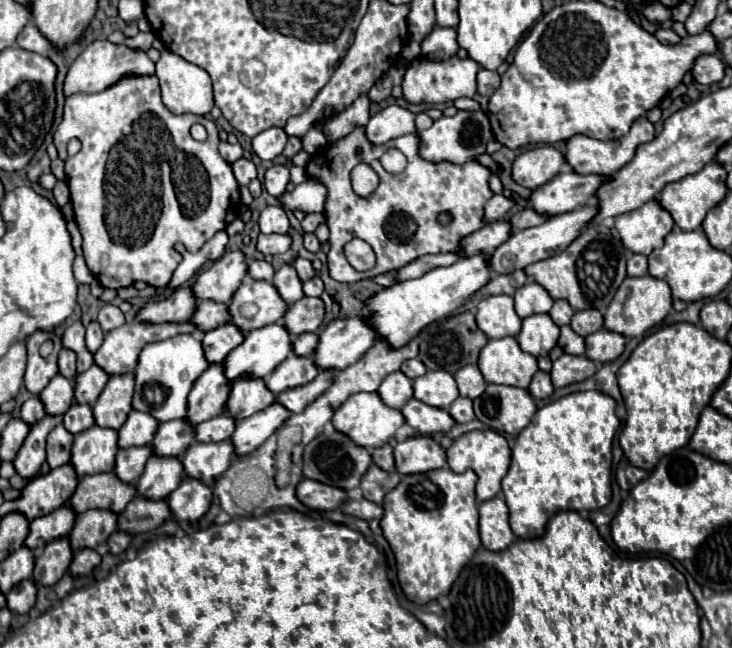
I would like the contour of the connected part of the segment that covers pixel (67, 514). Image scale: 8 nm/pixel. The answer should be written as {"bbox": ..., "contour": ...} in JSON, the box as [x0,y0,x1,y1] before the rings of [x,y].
{"bbox":[25,505,77,553],"contour":[[[61,505],[53,513],[45,517],[37,517],[37,521],[31,521],[31,531],[29,531],[25,545],[33,549],[35,553],[39,553],[45,547],[45,543],[59,539],[59,537],[67,537],[69,529],[73,529],[75,517],[77,513],[73,513],[69,505]]]}

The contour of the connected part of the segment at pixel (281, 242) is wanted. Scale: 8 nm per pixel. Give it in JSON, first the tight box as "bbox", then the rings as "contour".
{"bbox":[257,233,291,255],"contour":[[[271,233],[271,235],[259,235],[257,239],[257,249],[263,255],[275,255],[275,253],[285,253],[291,247],[291,237],[289,235],[279,235],[279,233]]]}

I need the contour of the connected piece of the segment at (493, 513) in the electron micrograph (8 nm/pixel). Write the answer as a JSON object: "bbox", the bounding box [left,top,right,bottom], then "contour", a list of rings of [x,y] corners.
{"bbox":[479,497,515,551],"contour":[[[501,497],[479,503],[479,535],[489,551],[503,551],[515,539],[509,527],[509,509]]]}

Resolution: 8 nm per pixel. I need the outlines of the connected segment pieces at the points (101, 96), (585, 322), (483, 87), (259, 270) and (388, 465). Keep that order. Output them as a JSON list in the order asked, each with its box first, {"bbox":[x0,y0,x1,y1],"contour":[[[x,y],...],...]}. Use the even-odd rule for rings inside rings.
[{"bbox":[53,77,239,289],"contour":[[[125,77],[121,79],[119,83],[115,83],[113,87],[101,91],[101,93],[73,93],[73,97],[69,97],[65,101],[65,109],[63,109],[63,121],[61,125],[57,127],[55,135],[53,135],[53,143],[59,151],[59,157],[65,159],[65,175],[69,177],[69,193],[71,193],[71,201],[73,201],[73,209],[75,209],[75,221],[79,225],[79,231],[83,235],[83,253],[85,253],[85,261],[87,261],[87,267],[91,269],[91,273],[99,279],[99,283],[107,289],[119,289],[119,287],[129,287],[133,285],[135,281],[145,281],[153,287],[165,287],[175,271],[175,267],[181,263],[181,253],[175,251],[175,245],[181,243],[187,251],[195,253],[199,251],[205,241],[209,241],[217,231],[223,231],[239,213],[239,191],[237,191],[237,179],[233,175],[233,169],[231,165],[219,155],[217,147],[219,147],[219,135],[217,135],[217,127],[211,119],[207,117],[201,117],[201,115],[175,115],[171,113],[163,101],[161,101],[161,91],[159,91],[159,81],[157,77]],[[193,123],[201,123],[209,137],[207,137],[207,143],[199,143],[191,137],[189,129]],[[71,139],[79,139],[81,141],[81,151],[73,157],[67,155],[67,143]]]},{"bbox":[571,309,603,337],"contour":[[[597,309],[577,311],[571,319],[571,329],[581,337],[587,337],[587,335],[599,331],[601,327],[603,327],[603,315]]]},{"bbox":[477,69,501,97],"contour":[[[481,69],[481,71],[477,73],[477,85],[479,85],[479,93],[489,97],[489,95],[493,95],[493,93],[499,89],[499,85],[501,85],[501,77],[499,77],[497,71]]]},{"bbox":[249,259,275,281],"contour":[[[265,259],[261,261],[251,261],[249,263],[249,275],[253,279],[265,279],[265,281],[273,281],[273,275],[275,275],[275,269],[271,263],[267,263]]]},{"bbox":[371,445,395,471],"contour":[[[383,445],[371,451],[373,463],[385,471],[395,471],[395,459],[393,459],[393,447],[391,445]]]}]

